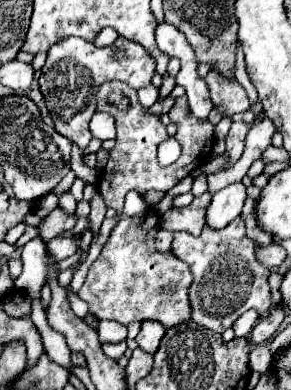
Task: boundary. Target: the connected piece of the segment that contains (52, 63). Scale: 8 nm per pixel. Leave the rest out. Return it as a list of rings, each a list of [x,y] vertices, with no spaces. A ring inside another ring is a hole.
[[[65,38],[55,46],[51,46],[51,50],[47,52],[47,60],[39,76],[39,88],[49,108],[49,114],[55,122],[55,130],[83,150],[91,140],[89,120],[97,110],[95,98],[97,98],[99,86],[105,80],[121,80],[133,88],[141,88],[151,82],[153,74],[155,74],[155,60],[137,42],[119,38],[115,48],[113,46],[97,48],[87,40],[83,42],[83,38]],[[117,50],[125,52],[121,60],[115,58]]]

